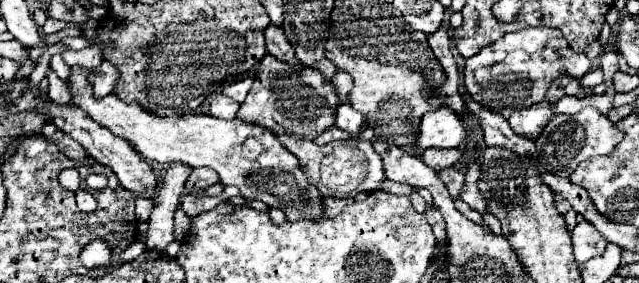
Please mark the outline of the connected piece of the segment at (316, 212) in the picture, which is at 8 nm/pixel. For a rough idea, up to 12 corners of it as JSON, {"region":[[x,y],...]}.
{"region":[[69,68],[71,104],[141,158],[213,168],[289,222],[323,196],[267,128],[209,114],[157,116],[93,70]]}

